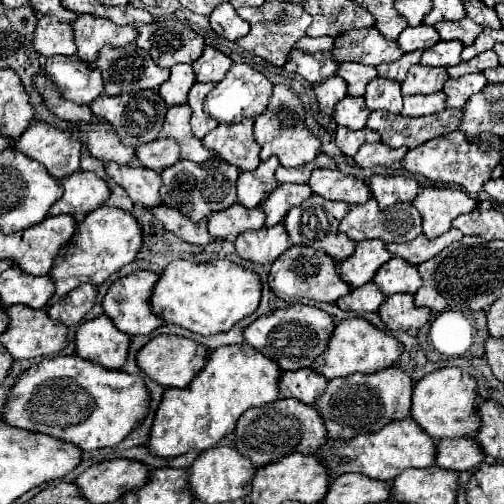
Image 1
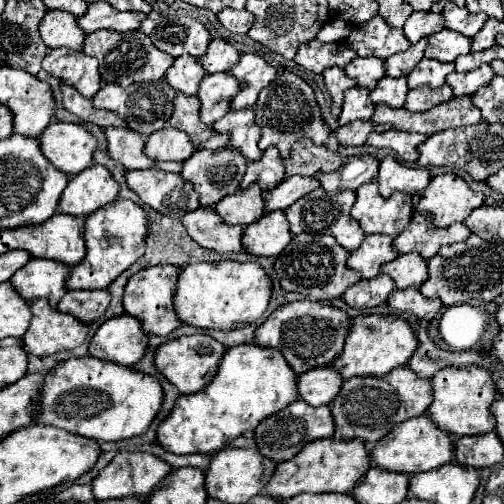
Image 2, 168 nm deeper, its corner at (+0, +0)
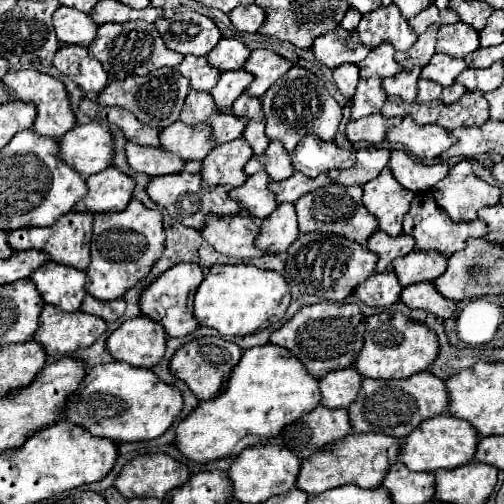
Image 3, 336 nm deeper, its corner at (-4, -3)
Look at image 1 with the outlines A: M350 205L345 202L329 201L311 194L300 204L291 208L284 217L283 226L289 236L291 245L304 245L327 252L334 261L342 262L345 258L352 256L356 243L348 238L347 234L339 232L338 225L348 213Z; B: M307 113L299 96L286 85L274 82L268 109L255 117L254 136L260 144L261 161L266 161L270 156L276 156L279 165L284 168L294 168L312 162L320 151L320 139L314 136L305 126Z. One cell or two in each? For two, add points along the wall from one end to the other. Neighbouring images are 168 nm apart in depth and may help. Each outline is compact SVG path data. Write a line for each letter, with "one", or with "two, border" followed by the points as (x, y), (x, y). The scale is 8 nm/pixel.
A: one
B: one

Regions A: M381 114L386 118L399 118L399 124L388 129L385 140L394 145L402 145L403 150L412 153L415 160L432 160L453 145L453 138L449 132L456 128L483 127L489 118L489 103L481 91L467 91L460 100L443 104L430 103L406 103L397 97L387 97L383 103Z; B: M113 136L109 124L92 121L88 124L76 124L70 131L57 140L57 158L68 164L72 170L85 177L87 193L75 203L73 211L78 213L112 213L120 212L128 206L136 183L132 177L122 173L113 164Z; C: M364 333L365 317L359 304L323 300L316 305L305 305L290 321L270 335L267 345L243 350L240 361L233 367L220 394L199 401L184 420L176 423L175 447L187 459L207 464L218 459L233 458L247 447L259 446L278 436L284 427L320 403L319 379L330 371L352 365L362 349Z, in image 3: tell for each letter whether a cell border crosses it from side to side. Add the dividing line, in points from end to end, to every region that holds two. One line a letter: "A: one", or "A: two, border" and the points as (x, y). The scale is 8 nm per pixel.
A: two, border (400, 120), (408, 116), (417, 125), (435, 124), (448, 132)
B: two, border (112, 164), (98, 172), (85, 178)
C: two, border (268, 342), (283, 346), (289, 350), (318, 380)

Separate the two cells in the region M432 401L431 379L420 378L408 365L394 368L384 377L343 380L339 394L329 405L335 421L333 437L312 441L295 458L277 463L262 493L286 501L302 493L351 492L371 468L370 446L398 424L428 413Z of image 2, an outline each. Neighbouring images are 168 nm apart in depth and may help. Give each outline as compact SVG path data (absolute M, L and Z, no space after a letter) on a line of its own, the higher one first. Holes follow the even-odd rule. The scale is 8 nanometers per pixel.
M408 365L394 368L384 377L352 377L343 380L339 394L329 405L335 421L333 438L361 439L372 446L398 424L428 413L432 401L431 379L420 378Z
M328 437L312 441L306 444L306 447L295 458L277 463L275 472L264 485L262 493L283 501L302 493L349 493L371 468L372 457L369 449L370 446L361 439L338 440Z

